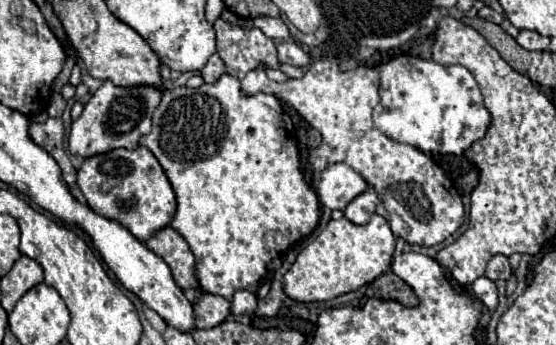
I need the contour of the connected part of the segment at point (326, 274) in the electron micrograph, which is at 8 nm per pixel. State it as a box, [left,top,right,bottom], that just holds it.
[284,215,394,303]

